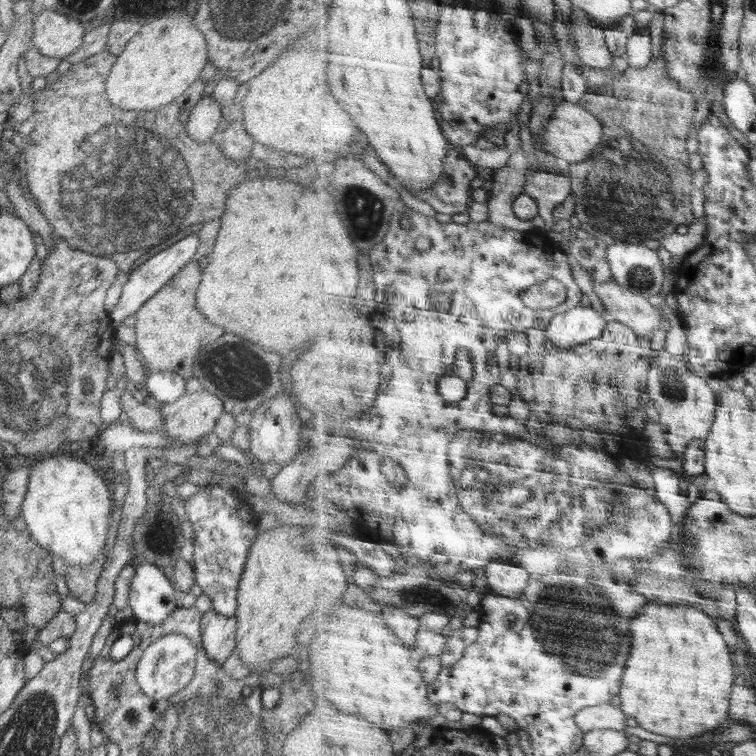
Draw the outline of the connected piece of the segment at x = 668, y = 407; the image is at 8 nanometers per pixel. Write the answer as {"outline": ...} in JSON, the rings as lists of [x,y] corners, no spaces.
{"outline":[[[666,349],[656,351],[653,356],[646,391],[659,411],[661,428],[672,449],[676,451],[675,458],[683,460],[692,440],[706,440],[713,431],[719,405],[717,392],[709,385],[709,381],[695,374],[684,355],[670,354]]]}

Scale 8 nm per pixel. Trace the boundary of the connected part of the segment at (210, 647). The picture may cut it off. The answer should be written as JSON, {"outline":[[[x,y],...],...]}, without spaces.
{"outline":[[[214,609],[201,615],[201,644],[208,658],[222,666],[223,662],[234,652],[236,648],[237,620],[235,617],[227,617],[218,614]]]}

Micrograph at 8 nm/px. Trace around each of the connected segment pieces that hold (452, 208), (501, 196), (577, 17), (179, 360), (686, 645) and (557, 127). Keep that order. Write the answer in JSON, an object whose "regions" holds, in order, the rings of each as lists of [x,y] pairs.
{"regions":[[[[450,146],[450,160],[446,160],[446,176],[438,188],[420,192],[418,196],[430,202],[437,212],[462,214],[472,205],[472,182],[478,178],[476,167],[462,153],[461,148]]],[[[522,146],[511,155],[505,167],[497,170],[497,176],[489,185],[489,222],[502,228],[520,231],[536,229],[532,220],[518,218],[514,208],[516,199],[525,193],[530,165],[527,150]]],[[[576,7],[573,14],[574,37],[578,41],[578,54],[585,66],[608,70],[614,66],[615,54],[608,47],[605,30],[586,10]]],[[[197,259],[184,265],[168,283],[154,296],[151,296],[136,312],[135,347],[138,354],[142,354],[148,373],[172,371],[183,376],[186,380],[193,377],[192,364],[198,358],[202,346],[214,342],[224,334],[222,328],[210,324],[196,308],[194,294],[202,280],[202,267],[204,264]]],[[[650,604],[650,608],[646,608],[646,612],[642,612],[642,616],[638,616],[638,620],[634,622],[634,656],[630,658],[630,668],[626,668],[626,684],[623,684],[622,700],[624,704],[621,708],[624,709],[632,718],[636,718],[640,722],[640,726],[652,730],[652,732],[660,732],[664,734],[664,737],[670,736],[670,738],[696,738],[696,736],[704,736],[712,730],[716,730],[718,726],[722,726],[728,718],[730,718],[730,698],[732,698],[732,690],[734,690],[734,684],[736,684],[736,668],[737,658],[734,655],[734,651],[731,646],[728,646],[726,640],[724,640],[724,634],[719,630],[719,619],[713,617],[705,610],[686,604]]],[[[566,101],[566,104],[559,106],[553,120],[540,135],[541,141],[536,143],[535,140],[535,146],[538,149],[545,148],[549,153],[555,154],[570,163],[584,163],[604,140],[605,125],[580,103],[574,104]]]]}

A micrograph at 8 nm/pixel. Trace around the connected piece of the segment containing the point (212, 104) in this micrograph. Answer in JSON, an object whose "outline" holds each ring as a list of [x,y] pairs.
{"outline":[[[204,95],[190,111],[186,132],[196,142],[219,142],[216,129],[219,128],[223,118],[220,106],[210,95]]]}

